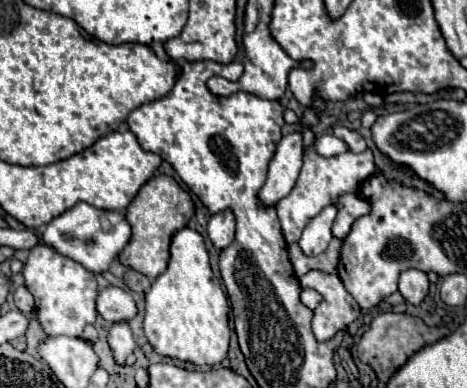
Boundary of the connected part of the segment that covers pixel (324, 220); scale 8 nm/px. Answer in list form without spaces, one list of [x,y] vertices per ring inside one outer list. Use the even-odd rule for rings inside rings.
[[[329,205],[305,227],[299,239],[299,247],[303,249],[305,255],[319,255],[327,249],[331,241],[331,227],[335,217],[337,217],[337,207]]]

